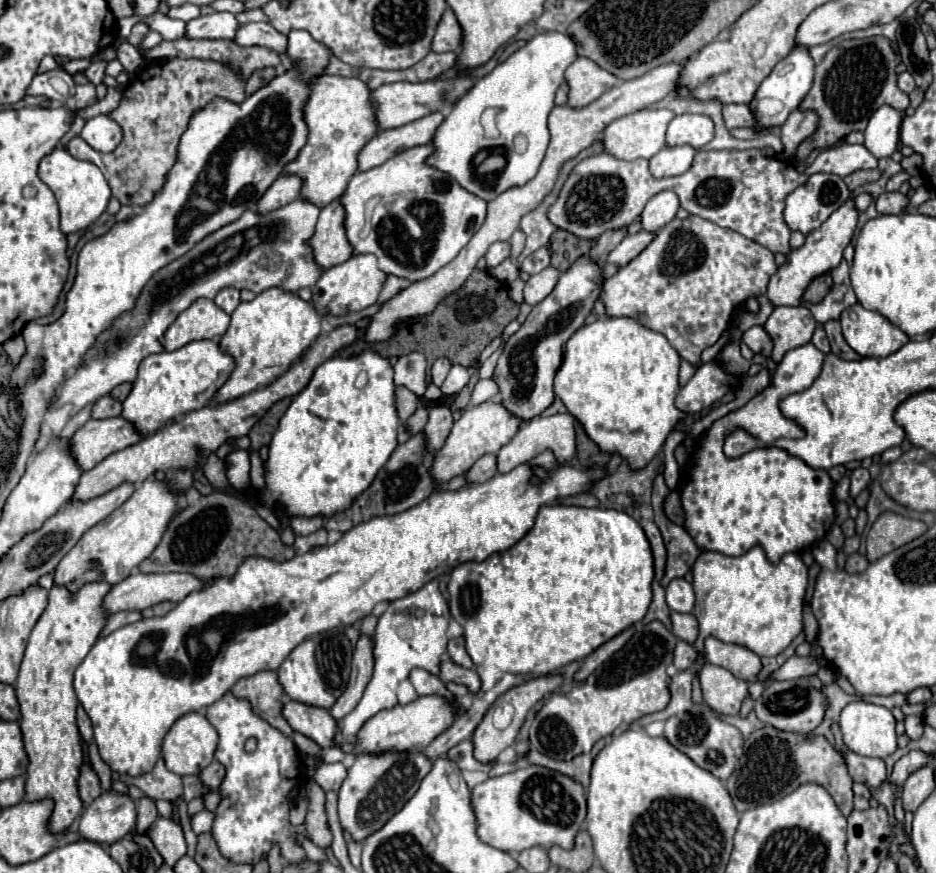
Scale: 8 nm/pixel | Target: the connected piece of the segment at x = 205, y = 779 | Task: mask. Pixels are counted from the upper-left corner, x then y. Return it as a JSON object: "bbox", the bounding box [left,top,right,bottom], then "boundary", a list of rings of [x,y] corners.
{"bbox":[198,762,222,790],"boundary":[[[212,762],[198,774],[198,778],[202,780],[202,784],[208,790],[216,790],[220,786],[220,782],[222,782],[222,766],[218,766],[218,762]]]}

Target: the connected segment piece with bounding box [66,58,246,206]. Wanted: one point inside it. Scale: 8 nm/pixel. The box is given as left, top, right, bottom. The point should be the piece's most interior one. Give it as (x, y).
(154, 109)

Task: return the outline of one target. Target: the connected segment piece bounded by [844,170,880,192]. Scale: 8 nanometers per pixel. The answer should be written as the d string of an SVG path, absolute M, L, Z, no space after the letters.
M856 170L856 172L848 174L844 178L844 182L846 182L848 190L854 192L858 186L862 186L866 182L872 182L872 180L878 180L878 178L880 178L880 172L878 170Z

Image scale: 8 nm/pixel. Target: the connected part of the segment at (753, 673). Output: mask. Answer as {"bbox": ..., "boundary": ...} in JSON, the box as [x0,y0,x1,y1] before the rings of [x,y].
{"bbox":[704,636,762,682],"boundary":[[[708,636],[704,640],[704,652],[710,664],[722,666],[746,682],[754,682],[762,668],[758,654],[738,644],[726,644],[714,636]]]}

